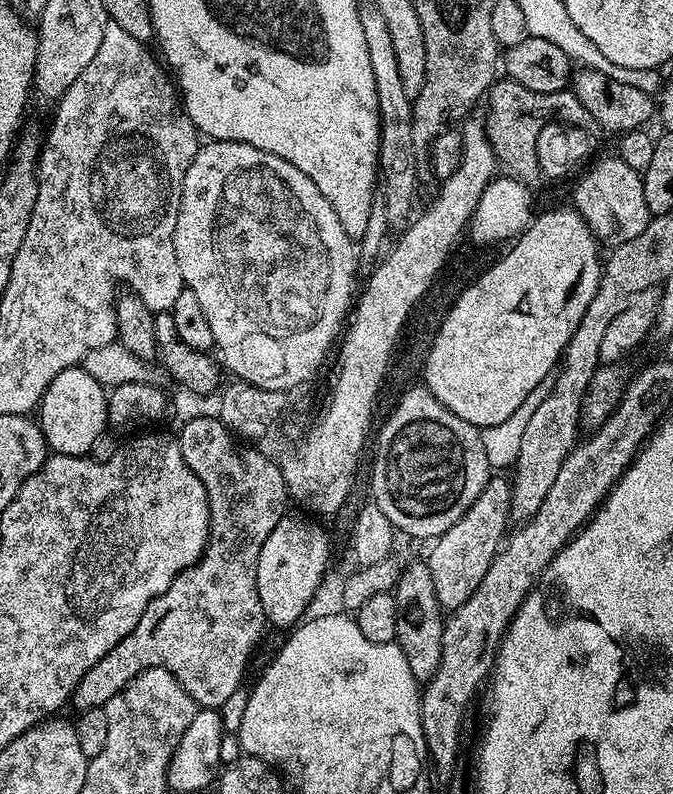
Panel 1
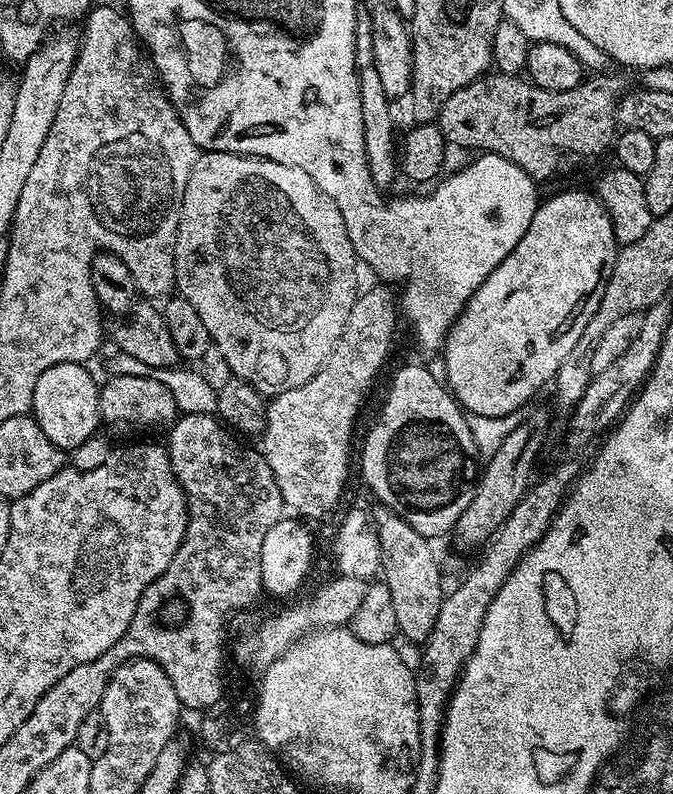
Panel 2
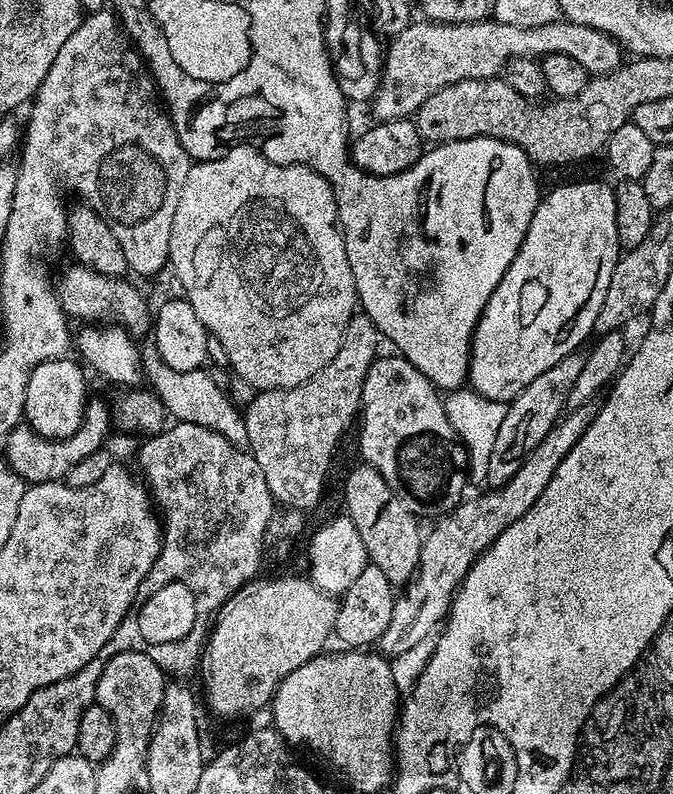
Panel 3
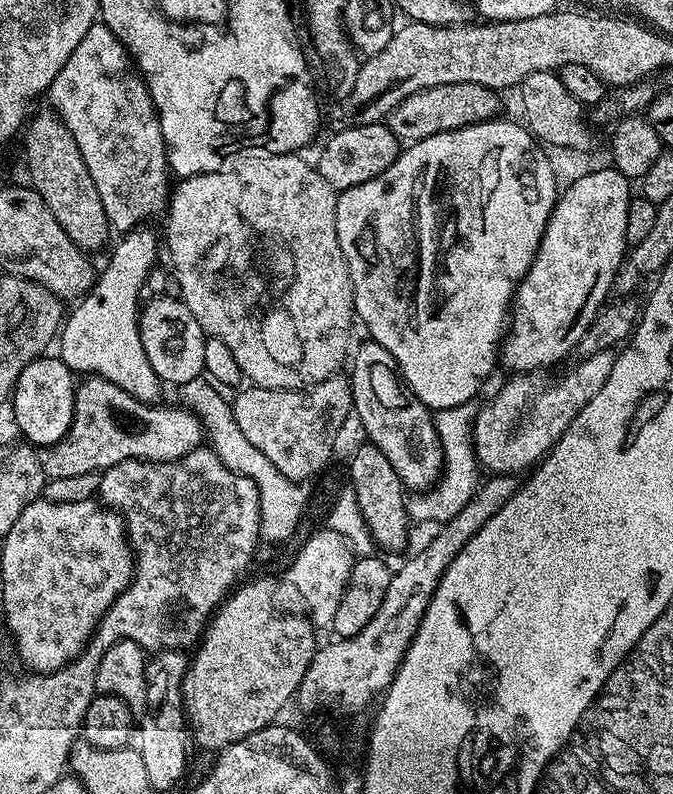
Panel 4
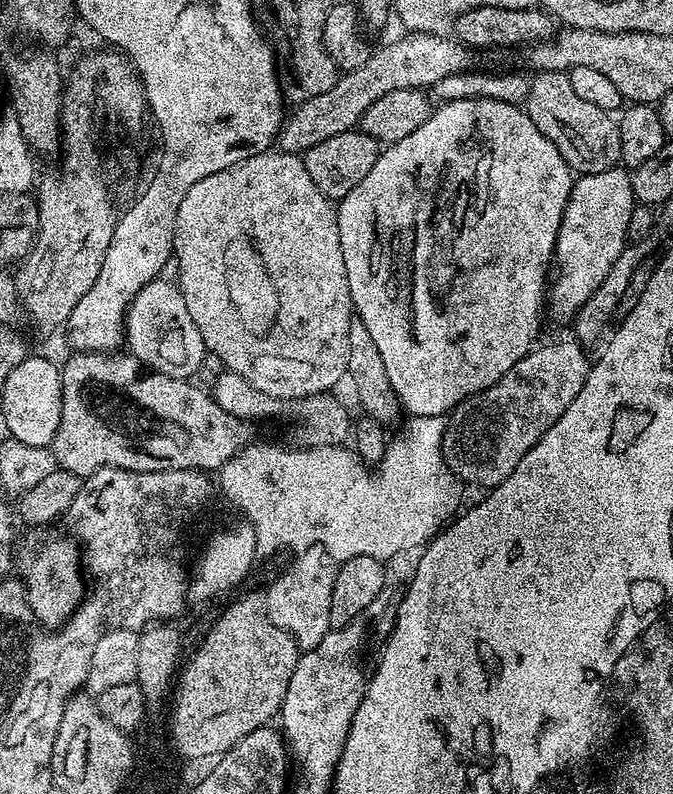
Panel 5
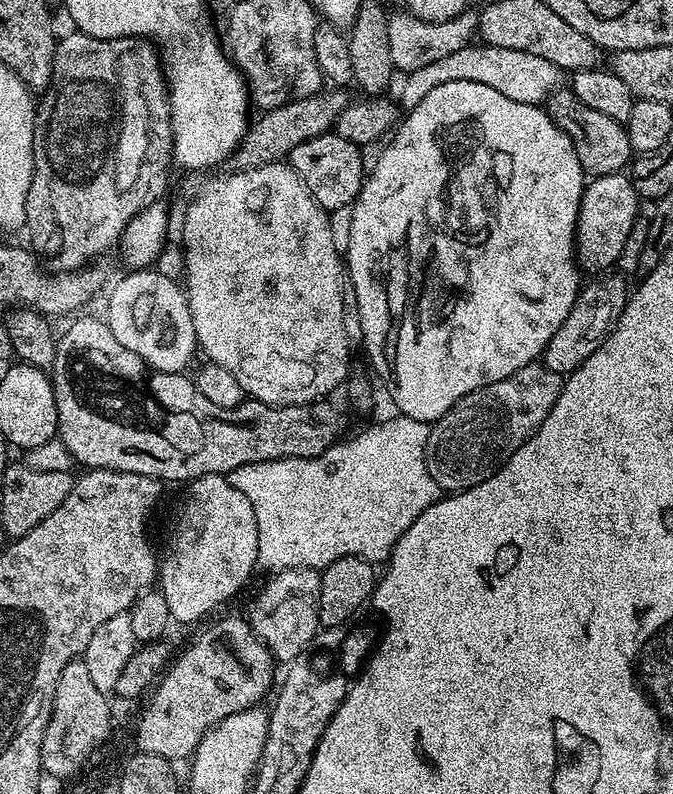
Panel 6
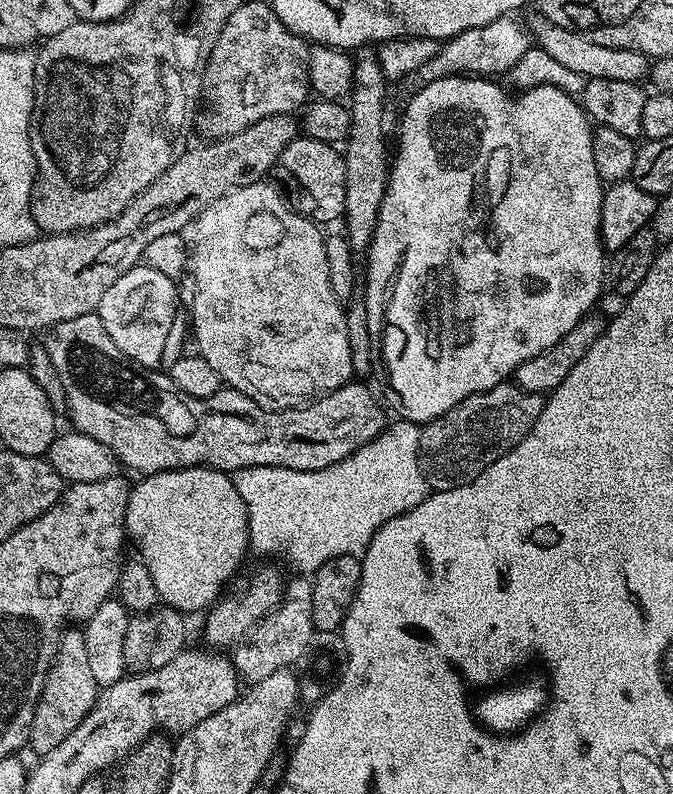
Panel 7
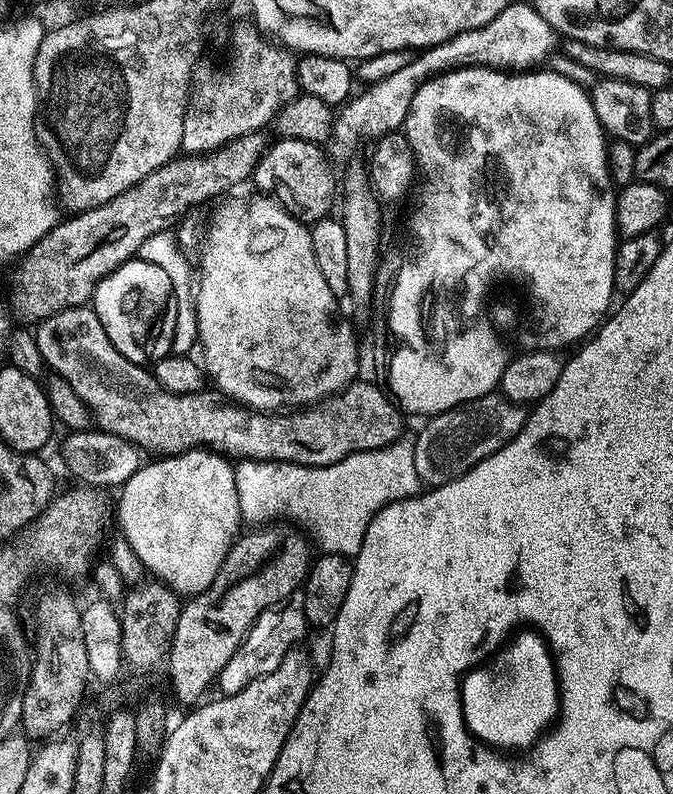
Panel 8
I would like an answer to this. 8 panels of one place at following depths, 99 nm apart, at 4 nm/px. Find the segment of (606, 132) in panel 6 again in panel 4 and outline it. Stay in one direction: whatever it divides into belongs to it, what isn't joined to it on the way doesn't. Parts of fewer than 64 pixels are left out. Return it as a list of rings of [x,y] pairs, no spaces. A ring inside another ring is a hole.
[[[556,72],[526,74],[518,86],[519,92],[520,108],[524,111],[523,123],[541,145],[553,144],[556,148],[569,148],[572,152],[584,152],[591,146],[592,132],[588,129],[585,105],[566,94],[566,86],[562,86]]]

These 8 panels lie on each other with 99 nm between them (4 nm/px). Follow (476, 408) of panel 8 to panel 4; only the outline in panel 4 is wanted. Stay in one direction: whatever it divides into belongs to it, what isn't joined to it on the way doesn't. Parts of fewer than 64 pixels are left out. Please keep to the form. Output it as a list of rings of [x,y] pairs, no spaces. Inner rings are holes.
[[[608,348],[577,359],[573,368],[557,384],[548,384],[537,392],[532,392],[523,400],[520,397],[519,379],[508,378],[496,392],[489,404],[479,405],[476,418],[472,422],[472,449],[476,452],[476,462],[481,469],[489,468],[492,474],[518,474],[522,468],[529,469],[544,459],[574,422],[574,418],[602,390],[610,370],[614,368],[617,353]]]

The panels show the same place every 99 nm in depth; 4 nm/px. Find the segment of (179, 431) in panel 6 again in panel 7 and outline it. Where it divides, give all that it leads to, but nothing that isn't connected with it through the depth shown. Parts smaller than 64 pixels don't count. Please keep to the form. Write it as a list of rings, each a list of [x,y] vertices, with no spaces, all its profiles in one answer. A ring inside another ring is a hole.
[[[96,312],[90,314],[82,314],[82,318],[70,318],[66,322],[58,322],[47,333],[48,341],[46,347],[50,358],[54,362],[54,370],[58,370],[58,378],[62,378],[62,390],[66,390],[66,416],[72,419],[71,427],[75,431],[86,434],[90,438],[94,438],[94,442],[100,442],[102,446],[106,446],[112,451],[113,456],[121,465],[124,464],[134,471],[140,472],[144,476],[154,475],[156,472],[176,471],[179,468],[198,467],[200,465],[208,465],[210,468],[216,468],[220,472],[235,474],[239,468],[253,468],[254,466],[274,466],[275,468],[289,468],[290,470],[322,470],[326,466],[334,466],[334,462],[342,462],[342,458],[346,458],[350,454],[354,454],[354,450],[358,450],[362,446],[366,446],[374,438],[378,438],[378,434],[384,431],[386,427],[386,419],[384,420],[384,412],[386,408],[383,403],[376,401],[376,396],[367,388],[364,382],[349,382],[343,384],[338,390],[327,392],[325,396],[318,396],[315,400],[294,408],[263,408],[258,402],[254,402],[250,396],[236,392],[233,388],[225,387],[223,390],[214,393],[210,398],[194,398],[190,394],[186,394],[182,390],[178,390],[178,386],[174,386],[171,375],[167,371],[157,370],[155,368],[144,368],[141,364],[135,364],[126,354],[122,354],[122,350],[118,350],[118,346],[114,346],[114,338],[110,338],[110,334],[106,334],[106,326],[102,322],[102,318]]]

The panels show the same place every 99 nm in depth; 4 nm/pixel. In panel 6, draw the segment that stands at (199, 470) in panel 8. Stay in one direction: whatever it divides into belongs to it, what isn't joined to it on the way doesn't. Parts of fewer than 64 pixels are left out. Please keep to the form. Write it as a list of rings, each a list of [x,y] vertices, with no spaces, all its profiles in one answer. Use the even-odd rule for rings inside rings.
[[[203,475],[191,481],[178,520],[170,534],[165,552],[158,562],[158,588],[171,619],[192,624],[236,595],[257,569],[258,528],[254,508],[225,475]]]

